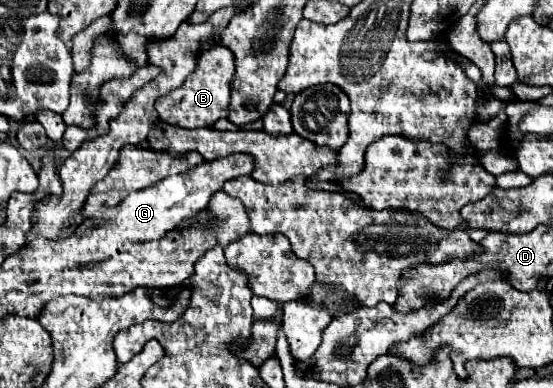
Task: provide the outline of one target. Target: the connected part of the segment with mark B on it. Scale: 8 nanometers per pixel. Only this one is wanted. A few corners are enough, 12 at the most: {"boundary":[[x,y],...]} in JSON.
{"boundary":[[201,52],[197,70],[155,104],[163,122],[209,128],[227,118],[235,56]]}

